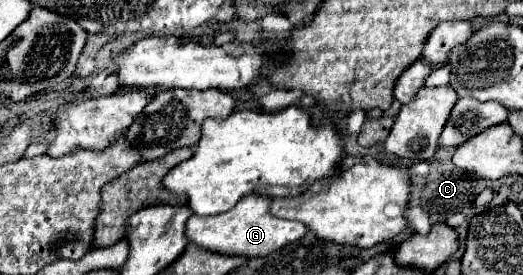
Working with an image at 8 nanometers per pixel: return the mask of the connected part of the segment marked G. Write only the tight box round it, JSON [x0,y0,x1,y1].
[186,195,308,257]

